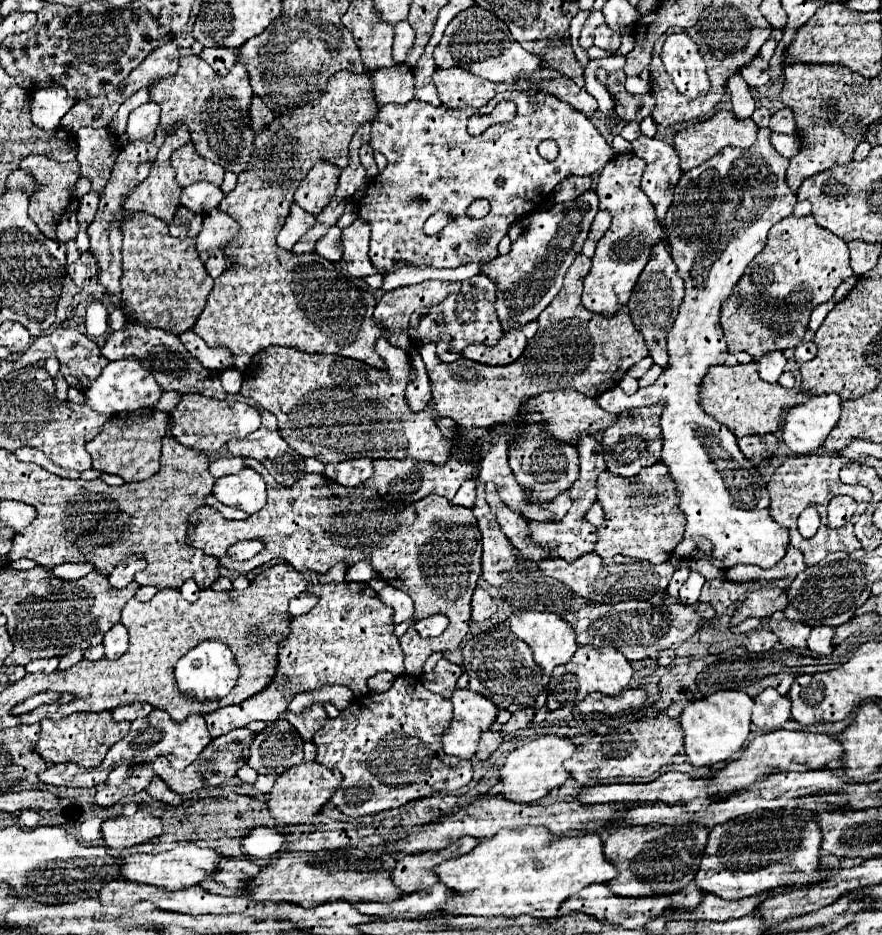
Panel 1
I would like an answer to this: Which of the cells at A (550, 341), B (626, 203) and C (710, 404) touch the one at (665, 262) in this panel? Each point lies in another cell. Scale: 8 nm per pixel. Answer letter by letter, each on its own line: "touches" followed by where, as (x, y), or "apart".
A: touches (637, 330)
B: touches (642, 270)
C: apart

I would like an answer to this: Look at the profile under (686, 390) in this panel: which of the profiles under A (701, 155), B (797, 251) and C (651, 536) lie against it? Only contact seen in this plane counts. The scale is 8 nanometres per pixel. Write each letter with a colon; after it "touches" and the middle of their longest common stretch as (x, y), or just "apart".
A: touches (723, 148)
B: touches (739, 280)
C: touches (677, 504)

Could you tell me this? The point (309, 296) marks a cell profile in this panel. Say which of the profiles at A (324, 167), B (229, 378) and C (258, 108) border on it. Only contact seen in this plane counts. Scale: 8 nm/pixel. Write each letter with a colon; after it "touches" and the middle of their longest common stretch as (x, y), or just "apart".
A: touches (309, 171)
B: touches (237, 368)
C: touches (266, 124)

